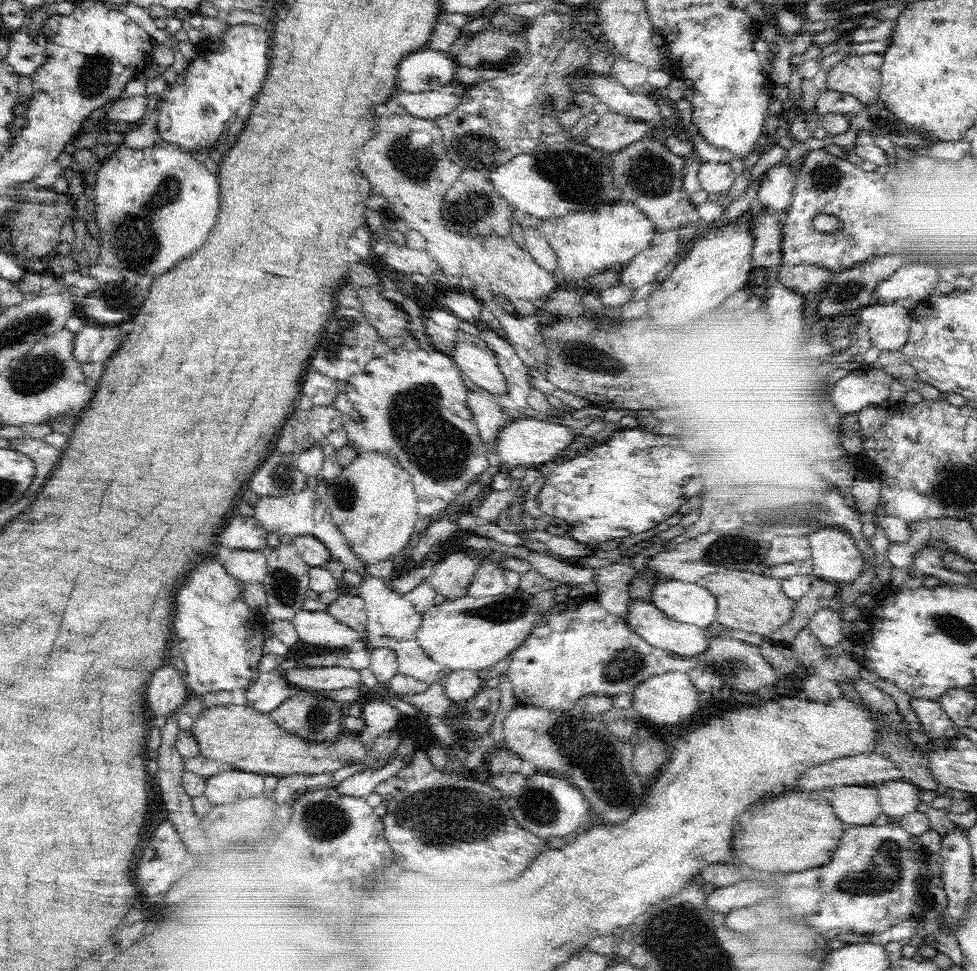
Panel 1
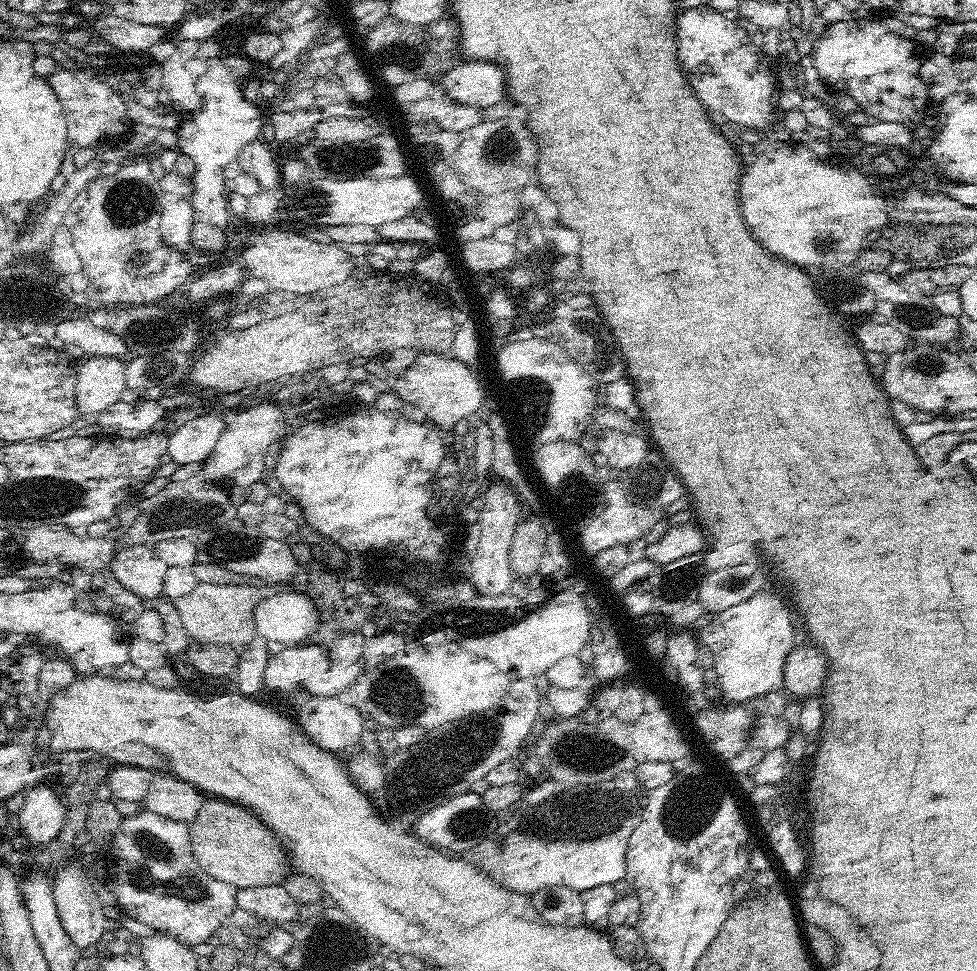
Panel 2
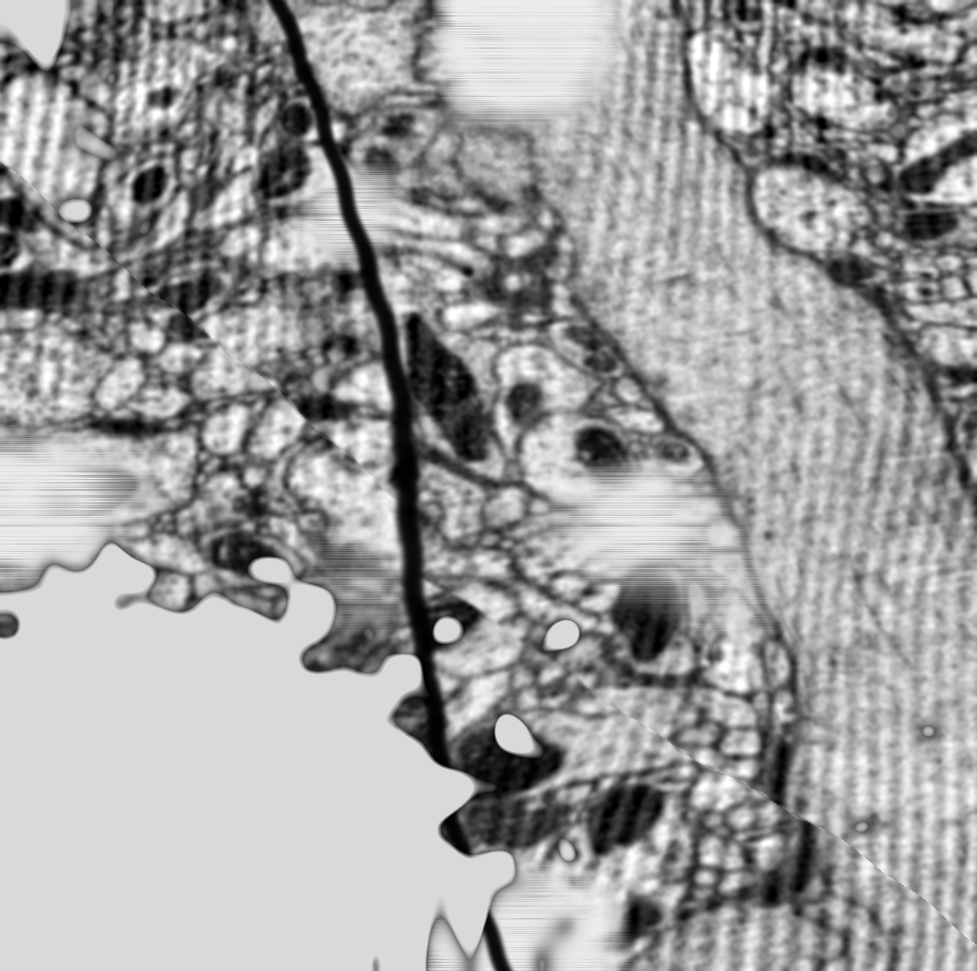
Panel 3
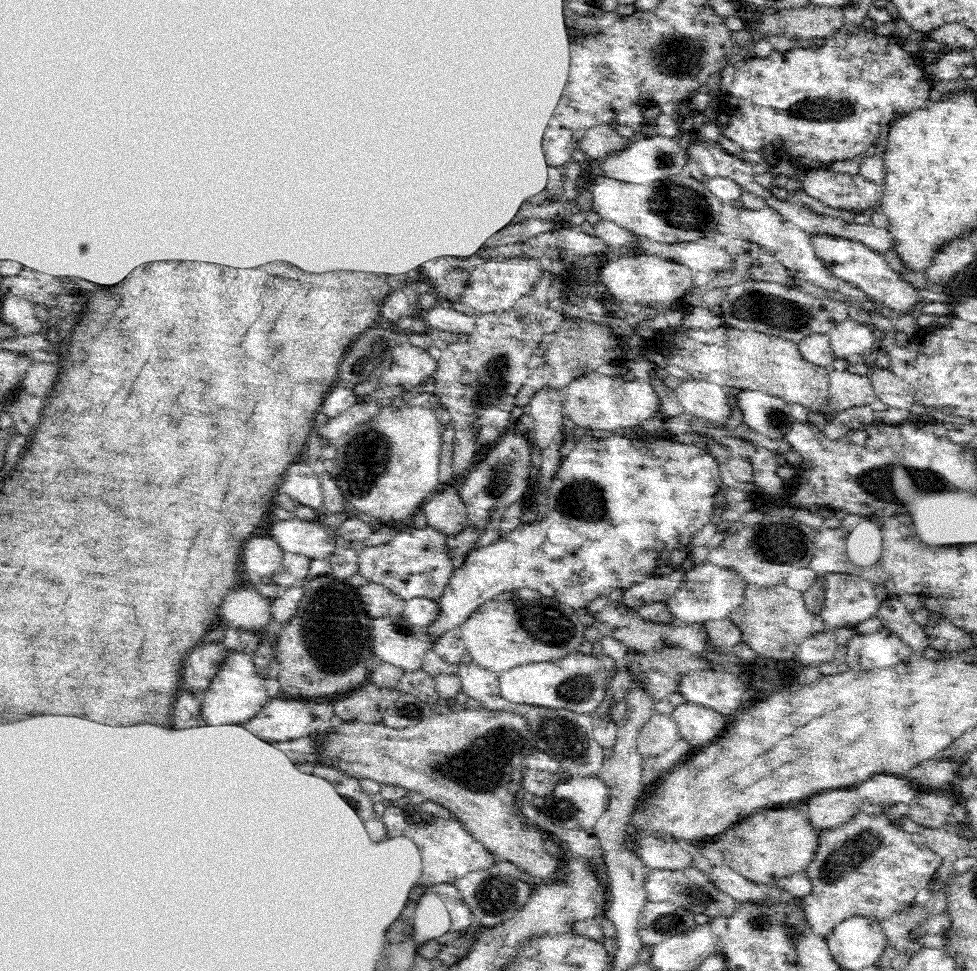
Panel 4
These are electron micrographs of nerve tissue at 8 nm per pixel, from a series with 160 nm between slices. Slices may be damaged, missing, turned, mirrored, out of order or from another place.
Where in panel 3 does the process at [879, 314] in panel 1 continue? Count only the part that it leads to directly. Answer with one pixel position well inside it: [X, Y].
[130, 372]

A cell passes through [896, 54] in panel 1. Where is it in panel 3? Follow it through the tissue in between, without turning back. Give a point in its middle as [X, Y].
[51, 148]

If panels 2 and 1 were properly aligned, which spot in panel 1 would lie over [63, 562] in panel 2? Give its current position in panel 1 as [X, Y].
[917, 568]

